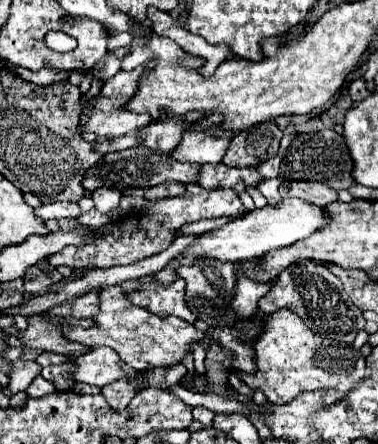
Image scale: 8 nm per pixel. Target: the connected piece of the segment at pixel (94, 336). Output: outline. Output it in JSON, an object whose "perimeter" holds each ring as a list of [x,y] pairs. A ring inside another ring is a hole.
{"perimeter":[[[107,286],[99,294],[99,314],[93,316],[95,326],[81,328],[63,326],[61,332],[69,342],[79,342],[83,346],[109,346],[113,348],[123,362],[133,366],[135,370],[145,370],[147,366],[171,366],[177,364],[185,352],[189,352],[189,344],[195,340],[203,340],[203,332],[197,332],[189,322],[169,316],[157,318],[157,314],[149,314],[149,310],[131,304],[121,286]]]}

